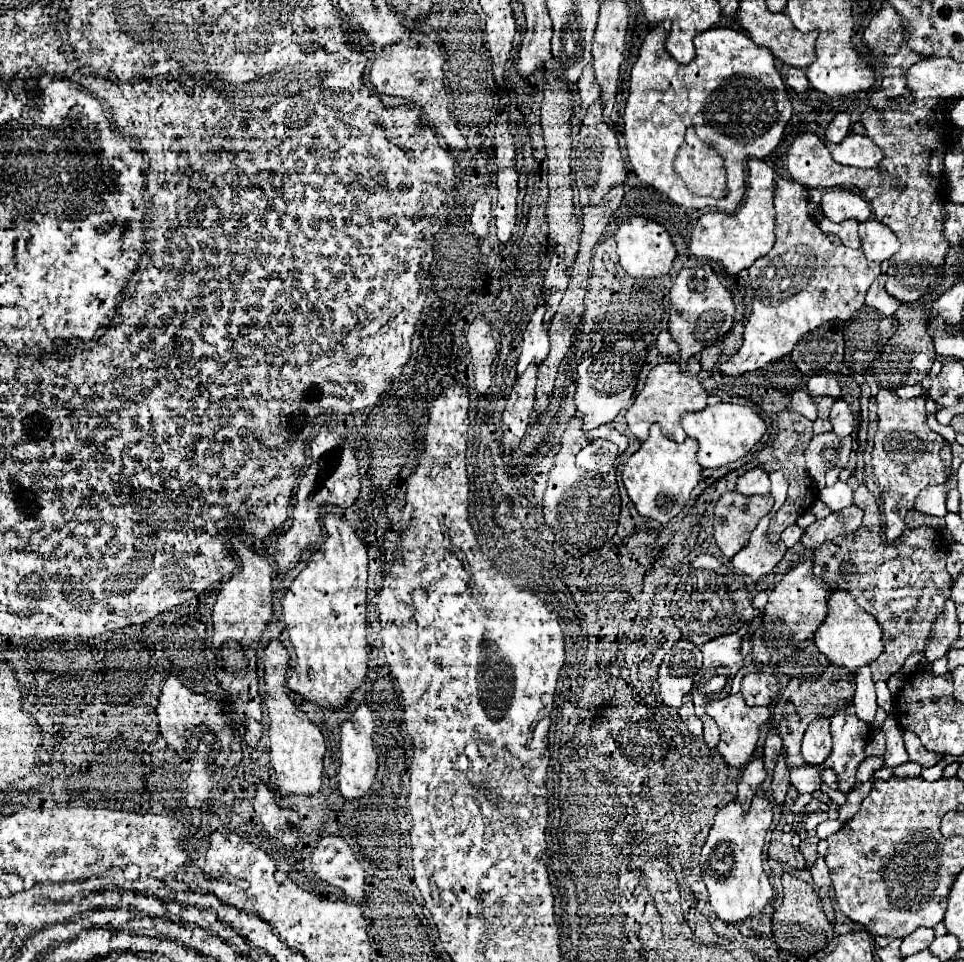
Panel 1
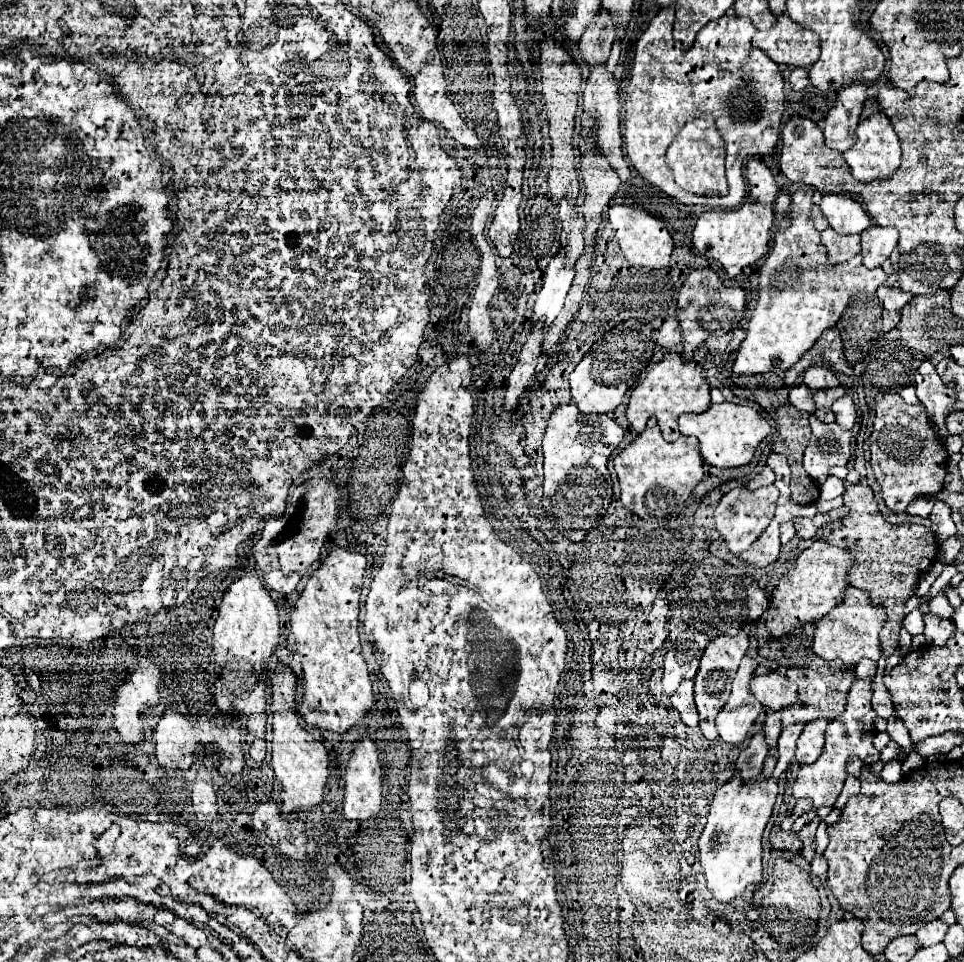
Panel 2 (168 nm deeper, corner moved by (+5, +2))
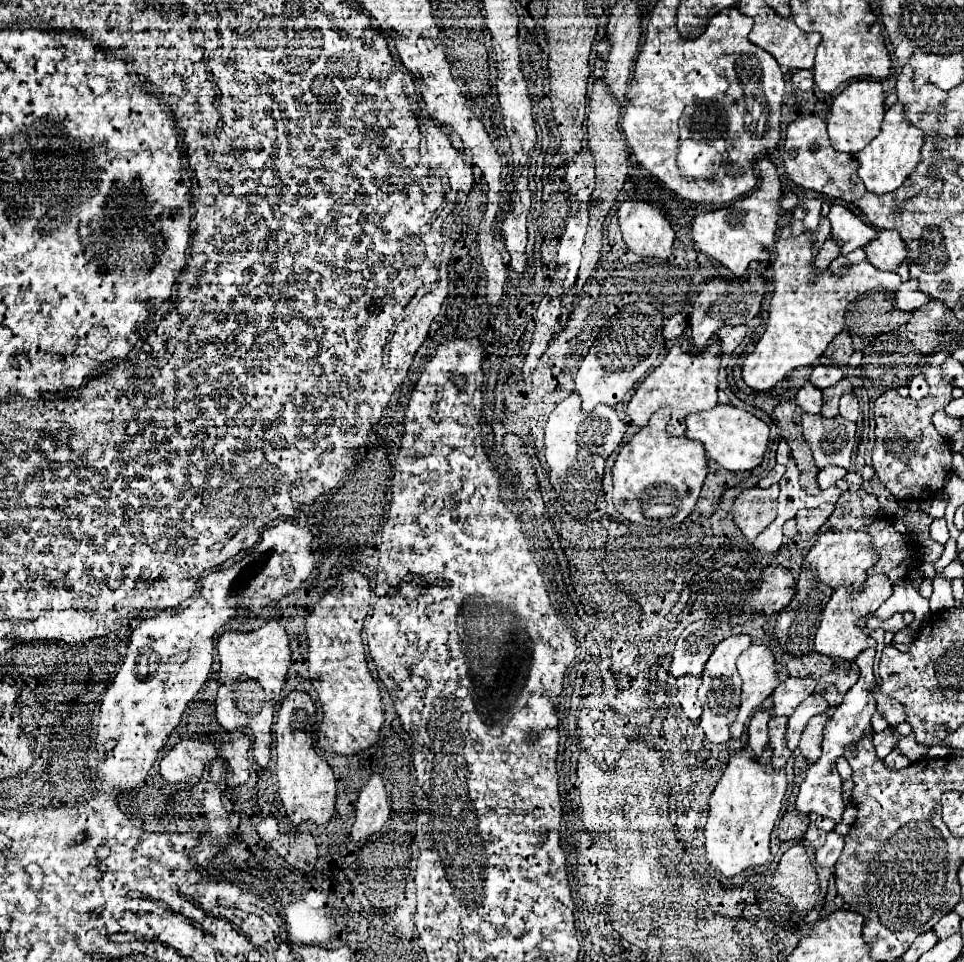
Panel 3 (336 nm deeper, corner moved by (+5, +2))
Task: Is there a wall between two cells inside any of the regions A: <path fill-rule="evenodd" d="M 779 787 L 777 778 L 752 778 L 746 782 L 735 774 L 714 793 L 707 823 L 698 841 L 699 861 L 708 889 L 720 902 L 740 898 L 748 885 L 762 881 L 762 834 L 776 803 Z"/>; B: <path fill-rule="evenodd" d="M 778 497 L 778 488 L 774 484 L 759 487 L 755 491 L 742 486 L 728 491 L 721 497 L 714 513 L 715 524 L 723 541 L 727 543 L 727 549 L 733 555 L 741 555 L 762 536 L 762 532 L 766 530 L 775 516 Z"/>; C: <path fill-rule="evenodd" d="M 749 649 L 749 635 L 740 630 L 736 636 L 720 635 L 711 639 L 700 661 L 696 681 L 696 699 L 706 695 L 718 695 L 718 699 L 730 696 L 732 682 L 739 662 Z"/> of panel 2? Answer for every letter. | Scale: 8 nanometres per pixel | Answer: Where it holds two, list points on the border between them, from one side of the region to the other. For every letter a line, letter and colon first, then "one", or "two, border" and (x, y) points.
A: one
B: one
C: one

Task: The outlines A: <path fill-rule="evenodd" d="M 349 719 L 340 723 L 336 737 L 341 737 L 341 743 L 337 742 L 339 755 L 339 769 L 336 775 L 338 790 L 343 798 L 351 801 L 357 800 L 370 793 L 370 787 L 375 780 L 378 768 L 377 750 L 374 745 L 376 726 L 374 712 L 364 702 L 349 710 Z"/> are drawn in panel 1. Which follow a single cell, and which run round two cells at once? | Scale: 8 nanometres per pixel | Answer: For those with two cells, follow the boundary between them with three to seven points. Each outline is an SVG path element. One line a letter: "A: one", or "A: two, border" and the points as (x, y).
A: one

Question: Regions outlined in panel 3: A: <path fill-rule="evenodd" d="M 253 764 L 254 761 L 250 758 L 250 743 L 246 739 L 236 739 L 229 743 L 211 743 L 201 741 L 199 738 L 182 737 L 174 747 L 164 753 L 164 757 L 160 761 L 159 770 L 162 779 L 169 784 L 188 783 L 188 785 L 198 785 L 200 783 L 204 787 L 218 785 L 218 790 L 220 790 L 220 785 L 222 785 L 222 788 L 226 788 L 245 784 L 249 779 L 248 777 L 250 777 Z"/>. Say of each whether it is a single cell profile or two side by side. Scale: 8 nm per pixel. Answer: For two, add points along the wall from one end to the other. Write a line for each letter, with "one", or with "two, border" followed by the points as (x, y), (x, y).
A: one

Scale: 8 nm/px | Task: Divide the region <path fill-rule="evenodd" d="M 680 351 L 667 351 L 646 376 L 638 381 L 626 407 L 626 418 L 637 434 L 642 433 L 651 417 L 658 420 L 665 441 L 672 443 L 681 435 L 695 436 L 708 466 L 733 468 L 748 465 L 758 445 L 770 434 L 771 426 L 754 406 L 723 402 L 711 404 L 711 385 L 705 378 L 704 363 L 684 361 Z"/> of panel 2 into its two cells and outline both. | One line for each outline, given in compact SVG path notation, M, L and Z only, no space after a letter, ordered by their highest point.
M667 351L646 376L638 381L630 395L626 407L626 418L637 434L642 433L651 417L658 420L659 428L665 441L672 443L681 437L679 418L686 413L702 413L710 406L711 385L705 378L704 363L684 361L680 351Z
M723 402L710 404L702 413L686 413L679 418L679 431L684 436L695 436L708 466L733 468L748 465L753 460L758 445L770 434L771 426L764 414L754 406Z

